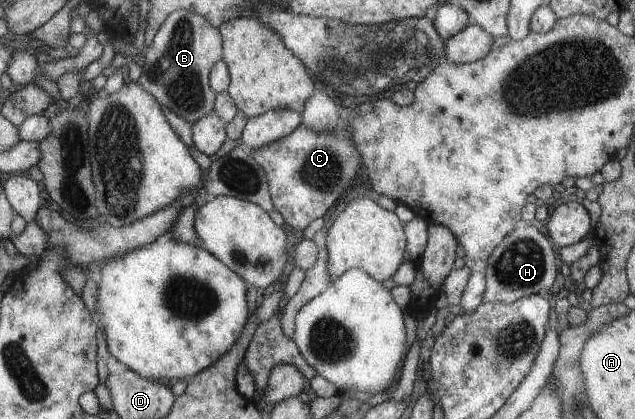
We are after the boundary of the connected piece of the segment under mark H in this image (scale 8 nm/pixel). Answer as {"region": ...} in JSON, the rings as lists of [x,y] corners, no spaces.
{"region":[[[535,223],[516,226],[489,254],[486,260],[485,271],[485,290],[483,291],[483,301],[503,302],[509,304],[521,297],[531,294],[546,292],[558,280],[559,272],[555,269],[555,254],[547,236],[543,235]]]}

